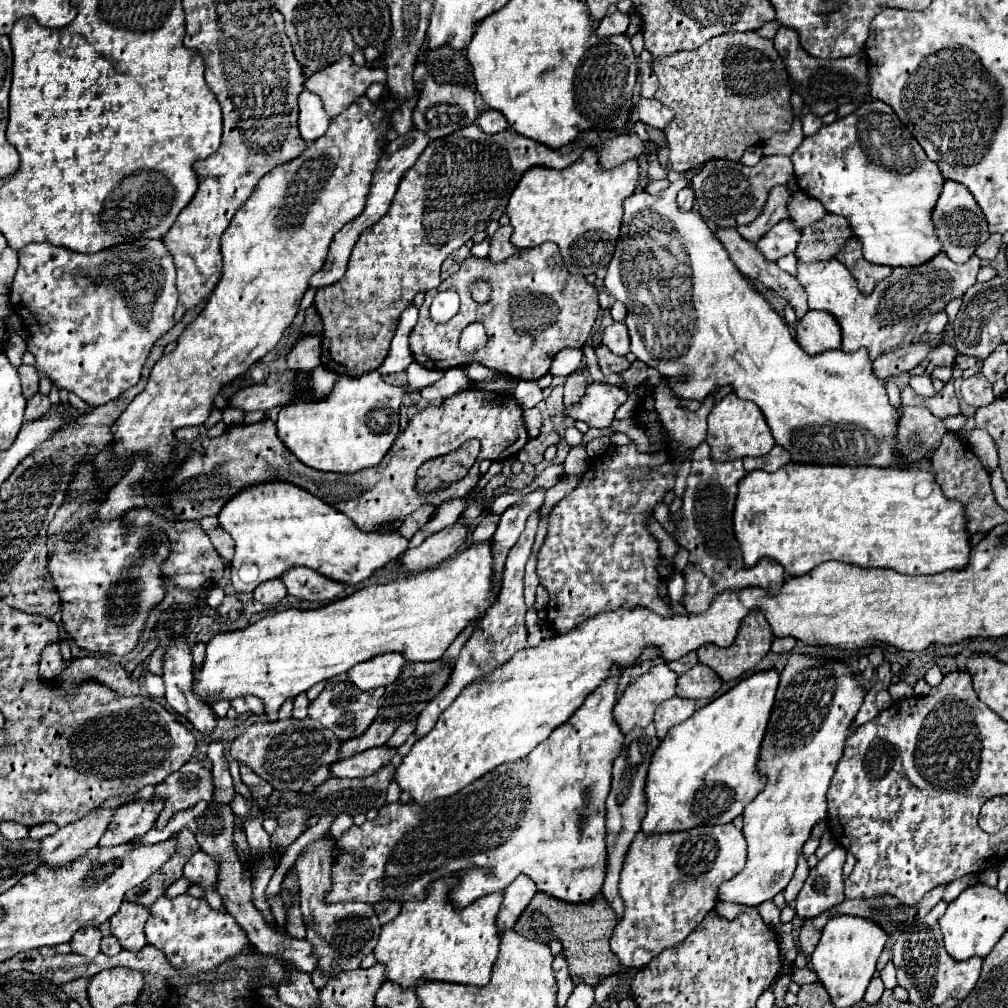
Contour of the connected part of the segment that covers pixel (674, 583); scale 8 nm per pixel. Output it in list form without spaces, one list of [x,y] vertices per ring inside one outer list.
[[[677,571],[671,574],[667,579],[668,594],[673,603],[683,603],[685,599],[685,581],[682,573]]]

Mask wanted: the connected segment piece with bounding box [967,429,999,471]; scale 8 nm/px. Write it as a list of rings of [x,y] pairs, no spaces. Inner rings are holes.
[[[973,429],[971,435],[969,435],[969,439],[967,439],[967,443],[969,443],[969,447],[975,451],[975,455],[981,459],[981,463],[989,467],[989,471],[997,467],[997,463],[999,463],[999,459],[997,459],[997,449],[995,449],[993,439],[987,437],[985,431]]]

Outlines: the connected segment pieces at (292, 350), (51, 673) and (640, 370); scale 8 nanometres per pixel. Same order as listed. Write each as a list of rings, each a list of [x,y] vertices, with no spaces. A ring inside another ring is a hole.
[[[301,335],[289,347],[287,365],[291,371],[313,371],[321,363],[321,337]]]
[[[57,645],[47,647],[47,651],[43,651],[41,655],[41,675],[45,679],[53,679],[57,677],[63,669],[67,669],[71,663],[63,663],[61,659],[61,651],[57,649]]]
[[[633,361],[627,371],[621,371],[621,373],[619,373],[619,377],[621,377],[623,383],[629,385],[629,387],[641,385],[641,383],[645,381],[645,377],[647,377],[647,371],[645,371],[645,369],[647,369],[647,365],[643,365],[641,361]]]

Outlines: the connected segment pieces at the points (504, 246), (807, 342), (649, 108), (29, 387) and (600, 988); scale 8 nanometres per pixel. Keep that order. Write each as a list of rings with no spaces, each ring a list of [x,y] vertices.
[[[505,225],[505,227],[499,227],[497,233],[493,235],[491,251],[489,251],[489,259],[493,263],[501,263],[501,261],[505,261],[505,259],[509,259],[511,255],[517,253],[517,247],[513,247],[511,239],[509,239],[511,233],[513,233],[511,225]]]
[[[809,311],[797,323],[797,343],[811,355],[825,349],[839,349],[839,323],[827,311]]]
[[[643,99],[639,101],[639,121],[651,125],[651,127],[657,127],[657,129],[665,129],[665,125],[671,121],[671,111],[667,109],[665,113],[665,107],[657,101],[657,99]]]
[[[21,365],[17,371],[21,377],[23,395],[25,395],[25,399],[29,399],[31,395],[35,395],[39,391],[39,373],[35,371],[35,367],[29,367],[29,365]]]
[[[611,975],[611,977],[603,977],[597,985],[593,985],[593,991],[595,991],[595,1005],[603,1005],[609,995],[615,991],[615,987],[619,985],[619,977],[617,975]]]

